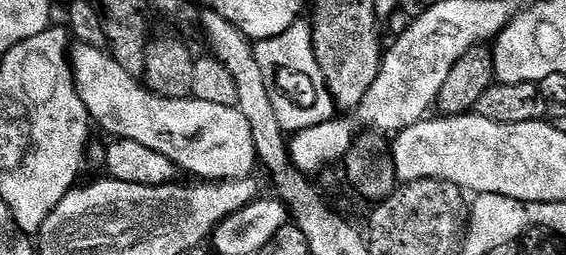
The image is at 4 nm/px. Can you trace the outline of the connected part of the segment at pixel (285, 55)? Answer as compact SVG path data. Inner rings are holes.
M301 20L294 23L282 36L267 38L255 43L256 59L263 68L265 74L275 75L275 70L289 70L292 74L304 74L306 81L312 85L312 103L309 106L299 106L288 98L273 97L274 112L278 116L278 124L282 124L285 132L295 132L306 126L317 126L329 121L337 113L338 107L330 96L326 80L322 76L322 68L318 68L318 60L314 56L314 44L312 43L312 28L307 21Z

